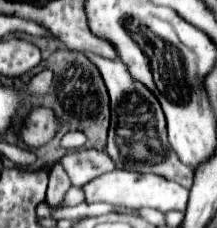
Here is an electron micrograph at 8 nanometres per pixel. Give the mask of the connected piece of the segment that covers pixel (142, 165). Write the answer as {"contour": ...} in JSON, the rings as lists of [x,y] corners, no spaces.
{"contour":[[[82,51],[100,71],[108,93],[110,93],[110,107],[112,107],[112,121],[110,121],[110,133],[108,133],[108,155],[114,159],[116,167],[120,169],[134,169],[134,171],[152,171],[162,177],[174,179],[180,185],[188,187],[192,185],[192,169],[182,165],[176,157],[176,153],[170,149],[166,139],[166,121],[162,107],[156,99],[156,95],[140,81],[136,81],[126,65],[122,61],[112,61],[100,55],[94,55],[90,51]]]}

